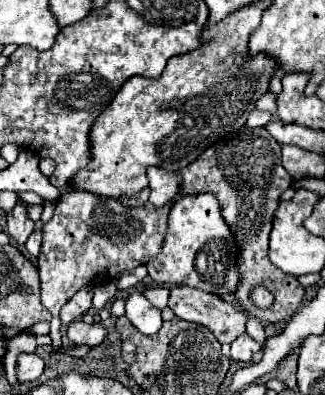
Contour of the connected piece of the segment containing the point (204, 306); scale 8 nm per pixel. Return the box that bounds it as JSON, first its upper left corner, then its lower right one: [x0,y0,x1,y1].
[169,287,245,343]

